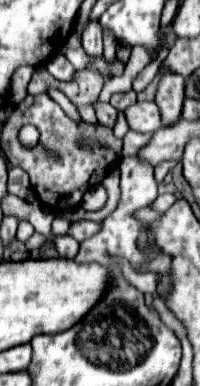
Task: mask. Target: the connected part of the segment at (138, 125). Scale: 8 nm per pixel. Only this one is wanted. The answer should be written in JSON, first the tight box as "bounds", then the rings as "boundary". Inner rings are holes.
{"bounds":[124,102,160,132],"boundary":[[[136,102],[124,110],[126,122],[134,132],[156,132],[160,130],[160,112],[154,102]]]}

